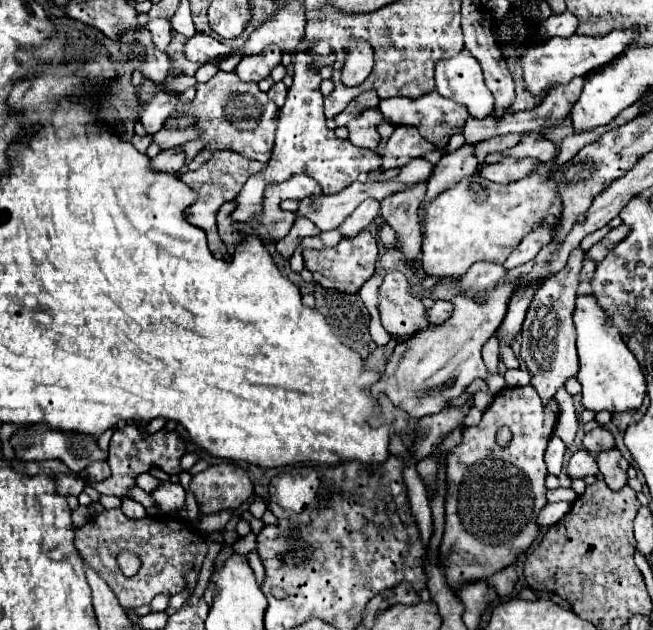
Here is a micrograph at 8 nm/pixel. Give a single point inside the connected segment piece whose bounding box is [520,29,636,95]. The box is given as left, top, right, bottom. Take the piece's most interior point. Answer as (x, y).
(546, 65)

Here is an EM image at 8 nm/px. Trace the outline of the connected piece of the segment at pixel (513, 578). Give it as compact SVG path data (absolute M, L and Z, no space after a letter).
M514 565L506 567L504 571L498 571L498 573L490 575L490 579L488 579L488 583L496 587L496 591L498 591L500 597L508 597L512 593L516 581L518 581L518 573L516 573Z

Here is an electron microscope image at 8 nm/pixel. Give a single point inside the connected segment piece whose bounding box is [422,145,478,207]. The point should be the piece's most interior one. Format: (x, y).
(454, 166)

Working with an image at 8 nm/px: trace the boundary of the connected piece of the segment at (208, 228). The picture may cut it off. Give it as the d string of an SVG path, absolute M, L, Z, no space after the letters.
M216 151L206 163L202 163L196 171L188 171L184 175L180 175L180 179L192 187L196 193L198 193L198 201L186 209L186 219L200 227L206 235L208 235L208 245L212 251L222 251L224 245L220 243L220 237L218 237L218 229L216 229L216 211L220 209L222 203L226 201L234 201L240 193L240 189L244 187L246 179L258 171L262 171L264 165L258 163L258 161L250 161L238 153L232 153L232 151Z

